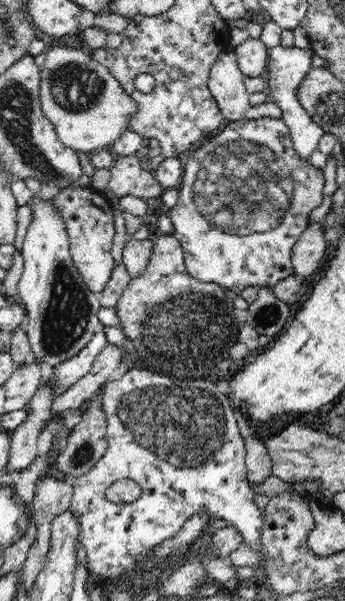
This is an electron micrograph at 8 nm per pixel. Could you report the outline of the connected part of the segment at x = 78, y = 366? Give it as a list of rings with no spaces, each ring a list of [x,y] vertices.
[[[99,331],[93,335],[91,342],[87,343],[87,346],[75,357],[71,357],[71,359],[67,359],[55,367],[50,381],[58,387],[56,389],[57,396],[91,371],[95,358],[101,353],[105,344],[104,334]]]

